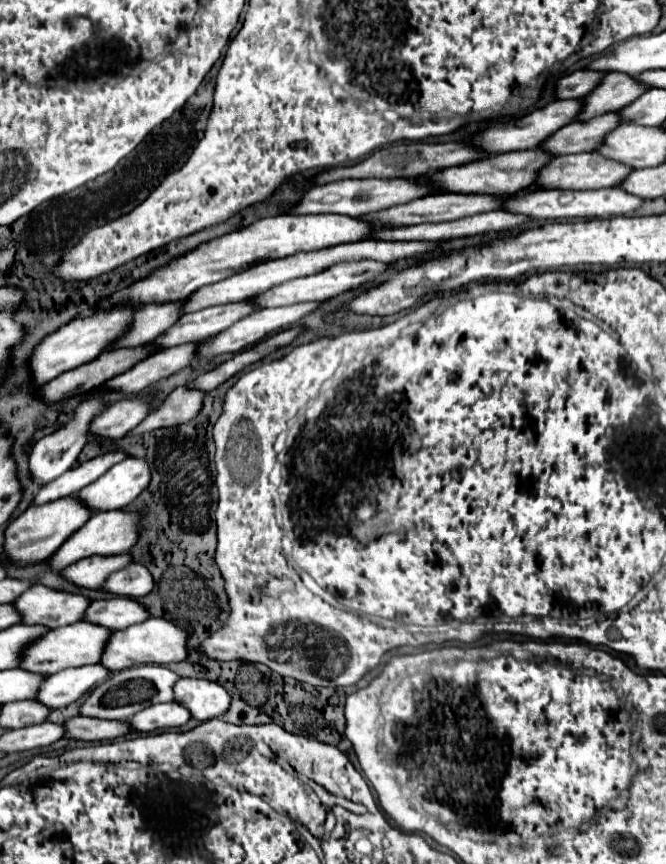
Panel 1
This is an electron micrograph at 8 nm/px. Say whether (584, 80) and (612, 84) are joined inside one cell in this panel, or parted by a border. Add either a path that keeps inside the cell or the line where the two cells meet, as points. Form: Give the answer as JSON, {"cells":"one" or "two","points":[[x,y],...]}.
{"cells":"two","points":[[583,100],[589,96],[589,93],[597,90],[599,85],[602,85],[603,79],[607,76],[608,72]]}

